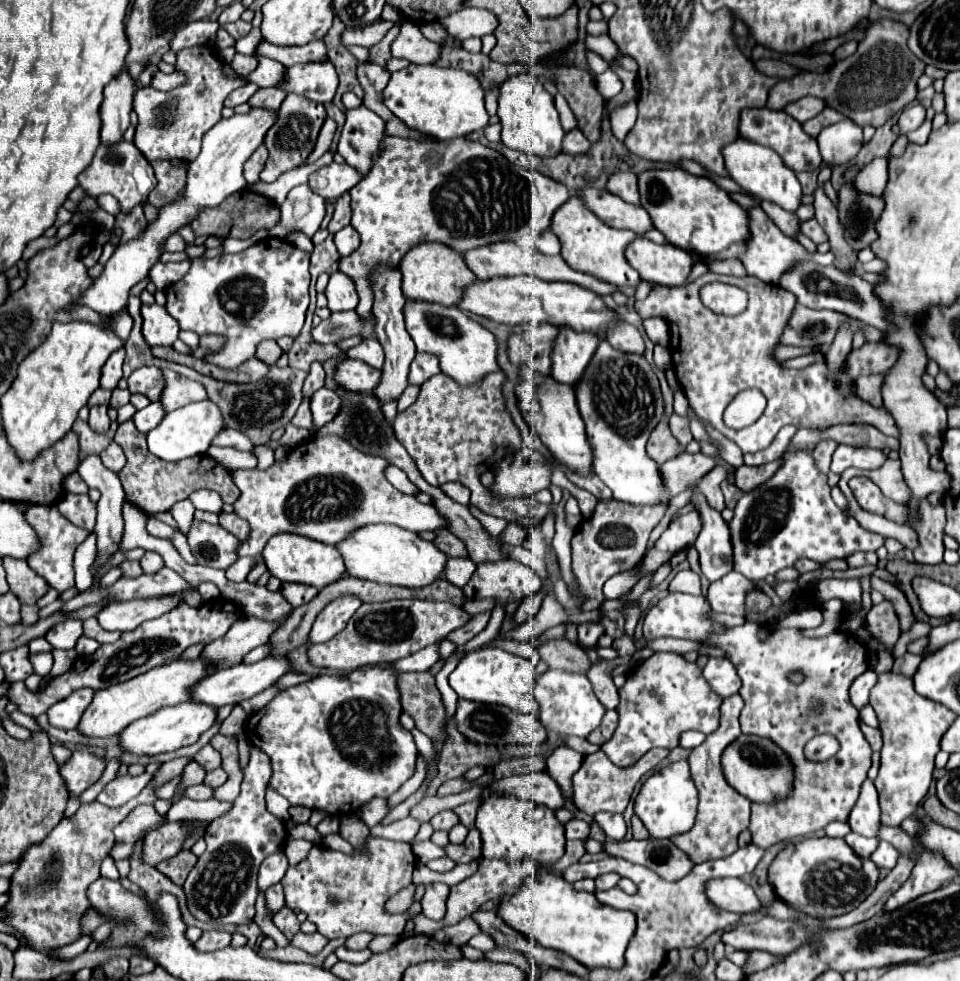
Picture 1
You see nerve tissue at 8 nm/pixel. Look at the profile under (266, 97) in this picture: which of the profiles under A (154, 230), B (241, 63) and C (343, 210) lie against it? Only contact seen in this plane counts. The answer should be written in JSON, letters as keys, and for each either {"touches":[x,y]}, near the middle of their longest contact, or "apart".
{"A":{"touches":[266,110]},"B":"apart","C":"apart"}

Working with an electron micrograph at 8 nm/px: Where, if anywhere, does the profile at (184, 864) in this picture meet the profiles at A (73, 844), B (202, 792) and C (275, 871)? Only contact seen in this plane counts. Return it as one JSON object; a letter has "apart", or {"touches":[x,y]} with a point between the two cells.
{"A":"apart","B":"apart","C":"apart"}

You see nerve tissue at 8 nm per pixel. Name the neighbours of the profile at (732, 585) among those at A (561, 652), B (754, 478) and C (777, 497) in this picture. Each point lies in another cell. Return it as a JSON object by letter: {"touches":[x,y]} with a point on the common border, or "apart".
{"A":"apart","B":"apart","C":{"touches":[742,574]}}

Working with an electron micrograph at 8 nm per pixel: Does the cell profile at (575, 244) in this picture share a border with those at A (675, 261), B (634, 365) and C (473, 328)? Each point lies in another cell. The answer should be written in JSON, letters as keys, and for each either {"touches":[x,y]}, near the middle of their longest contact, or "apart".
{"A":{"touches":[628,262]},"B":"apart","C":"apart"}

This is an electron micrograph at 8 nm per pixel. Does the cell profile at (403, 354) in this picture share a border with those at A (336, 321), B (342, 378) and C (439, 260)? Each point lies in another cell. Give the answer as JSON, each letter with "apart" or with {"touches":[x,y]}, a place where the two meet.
{"A":{"touches":[374,328]},"B":{"touches":[378,382]},"C":{"touches":[401,282]}}

